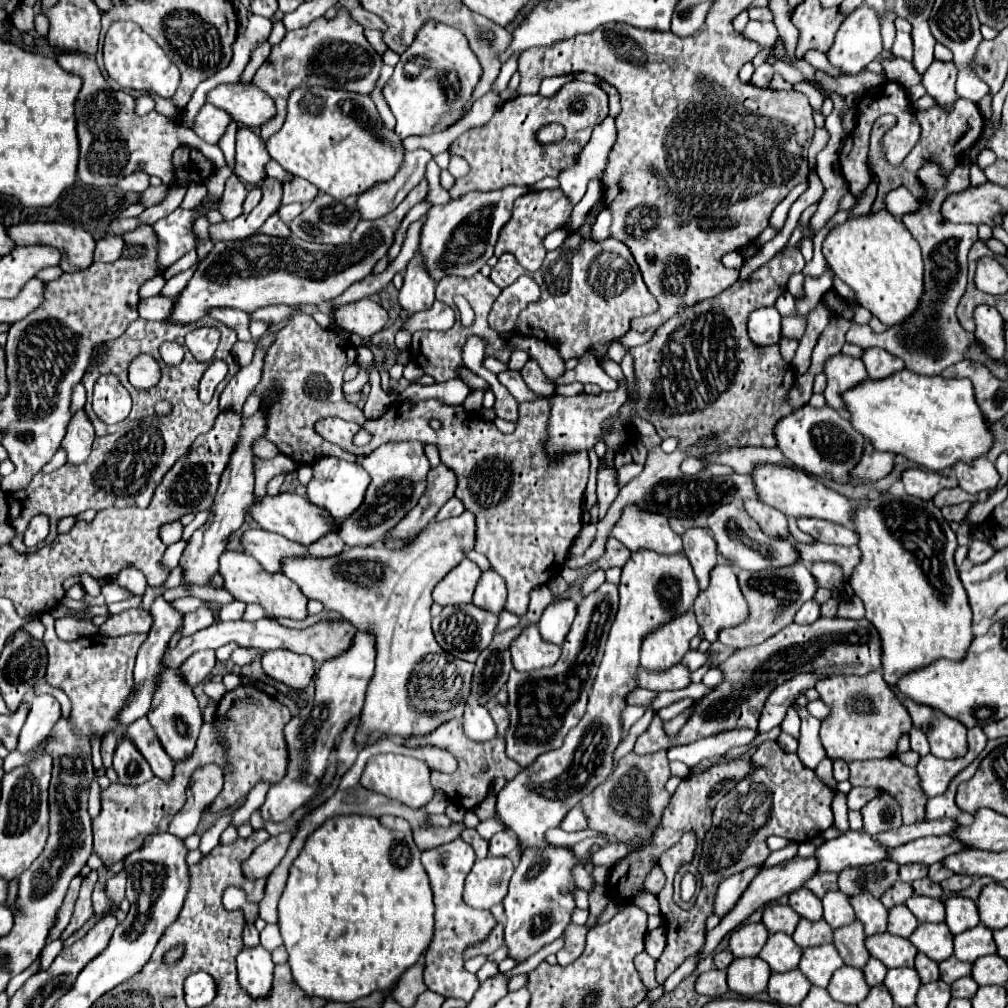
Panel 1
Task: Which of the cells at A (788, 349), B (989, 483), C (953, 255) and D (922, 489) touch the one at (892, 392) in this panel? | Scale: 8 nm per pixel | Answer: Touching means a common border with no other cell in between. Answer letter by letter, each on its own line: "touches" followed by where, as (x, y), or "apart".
A: apart
B: touches (969, 464)
C: touches (921, 373)
D: touches (926, 468)

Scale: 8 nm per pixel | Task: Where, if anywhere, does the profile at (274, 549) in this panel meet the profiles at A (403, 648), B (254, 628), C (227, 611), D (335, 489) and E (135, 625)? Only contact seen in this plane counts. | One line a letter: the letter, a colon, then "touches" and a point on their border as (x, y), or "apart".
A: touches (291, 558)
B: apart
C: apart
D: apart
E: apart

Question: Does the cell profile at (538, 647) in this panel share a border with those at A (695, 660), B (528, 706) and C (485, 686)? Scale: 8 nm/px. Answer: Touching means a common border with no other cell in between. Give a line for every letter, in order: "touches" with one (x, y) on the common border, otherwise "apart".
A: apart
B: touches (541, 667)
C: touches (511, 645)

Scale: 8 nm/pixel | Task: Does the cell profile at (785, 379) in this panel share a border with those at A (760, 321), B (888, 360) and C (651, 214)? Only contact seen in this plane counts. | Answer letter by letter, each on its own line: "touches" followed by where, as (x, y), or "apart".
A: touches (747, 329)
B: apart
C: touches (696, 303)

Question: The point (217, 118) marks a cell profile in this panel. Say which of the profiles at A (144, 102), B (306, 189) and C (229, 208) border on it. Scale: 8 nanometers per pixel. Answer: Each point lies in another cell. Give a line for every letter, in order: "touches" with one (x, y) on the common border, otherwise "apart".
A: apart
B: apart
C: apart

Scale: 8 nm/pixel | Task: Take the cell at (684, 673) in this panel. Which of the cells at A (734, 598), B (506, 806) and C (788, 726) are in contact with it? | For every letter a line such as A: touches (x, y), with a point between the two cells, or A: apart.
A: apart
B: touches (637, 676)
C: apart

